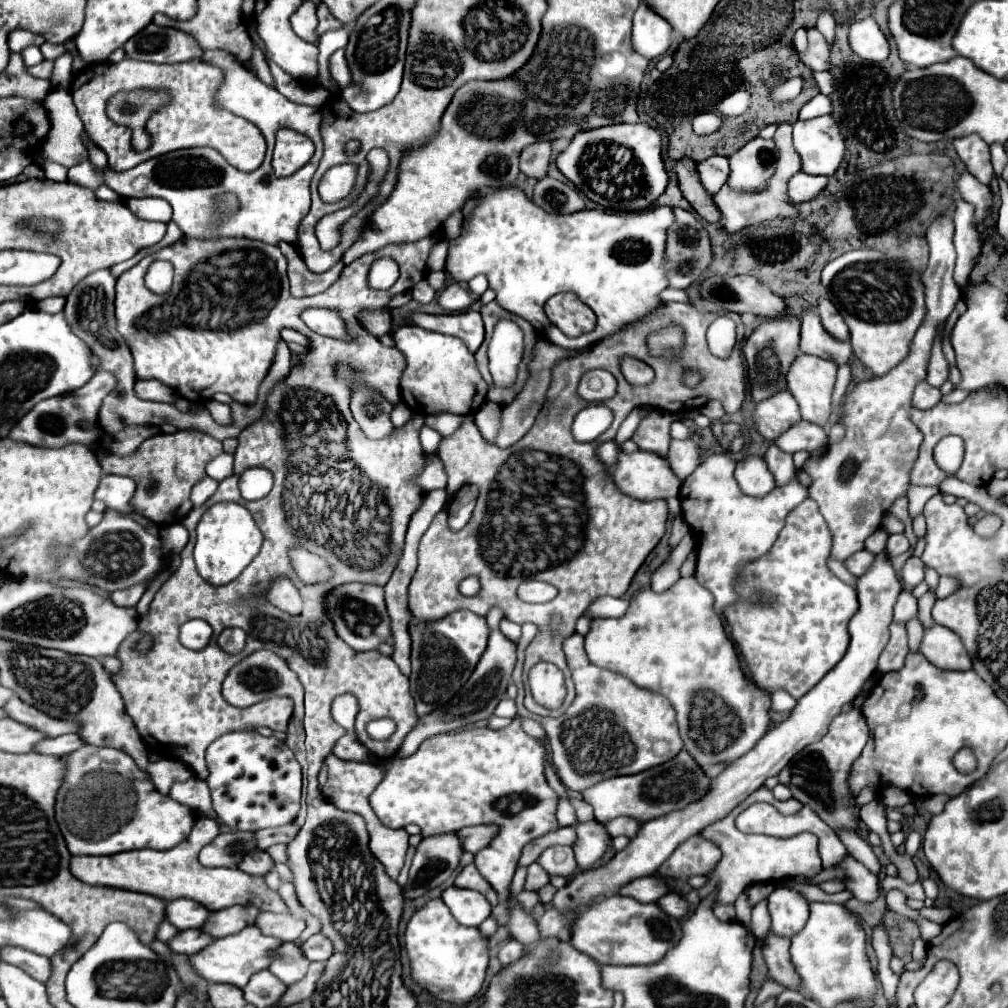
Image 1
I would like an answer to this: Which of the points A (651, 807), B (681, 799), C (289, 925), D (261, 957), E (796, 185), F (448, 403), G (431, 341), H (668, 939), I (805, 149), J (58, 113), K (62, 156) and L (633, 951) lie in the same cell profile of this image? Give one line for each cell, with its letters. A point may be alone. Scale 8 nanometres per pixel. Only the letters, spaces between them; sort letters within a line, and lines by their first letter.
A B
C
D
E
F G
H L
I
J K

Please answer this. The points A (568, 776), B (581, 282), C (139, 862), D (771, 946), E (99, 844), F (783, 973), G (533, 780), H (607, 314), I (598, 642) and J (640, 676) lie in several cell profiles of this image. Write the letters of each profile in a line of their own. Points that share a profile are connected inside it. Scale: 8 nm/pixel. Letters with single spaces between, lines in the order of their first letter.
A
B H
C
D F
E
G
I J

